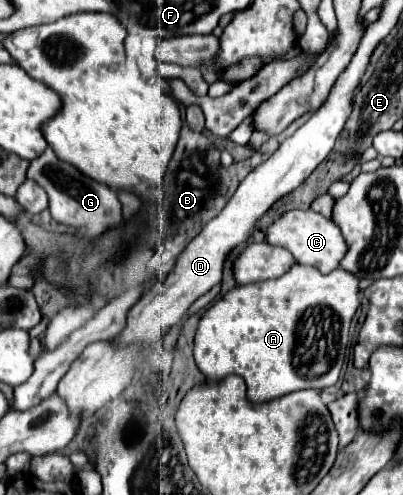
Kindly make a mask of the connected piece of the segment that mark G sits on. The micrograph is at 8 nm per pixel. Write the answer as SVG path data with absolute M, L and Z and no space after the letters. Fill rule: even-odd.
M52 148L44 150L42 156L38 156L30 162L30 170L26 172L26 178L32 178L34 182L38 182L38 186L42 186L46 190L48 200L50 200L48 210L56 222L86 228L84 234L88 238L98 236L108 226L116 226L122 222L122 204L118 200L116 190L82 174L72 164L60 160Z

